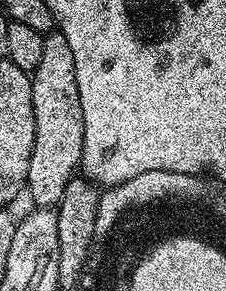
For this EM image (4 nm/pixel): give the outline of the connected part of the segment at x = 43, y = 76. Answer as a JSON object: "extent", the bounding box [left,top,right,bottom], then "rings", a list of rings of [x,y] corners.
{"extent":[26,29,85,209],"rings":[[[56,29],[43,36],[45,49],[41,61],[31,75],[33,89],[33,121],[35,136],[33,151],[29,157],[26,194],[36,208],[51,209],[58,204],[65,187],[76,178],[83,161],[85,145],[85,121],[81,113],[81,93],[77,89],[77,73],[73,65],[73,49],[65,41],[62,31]]]}

